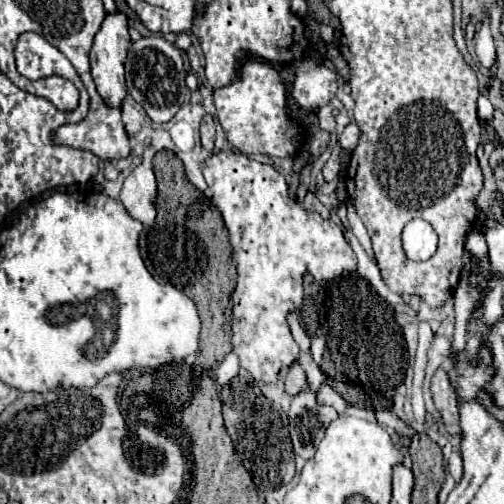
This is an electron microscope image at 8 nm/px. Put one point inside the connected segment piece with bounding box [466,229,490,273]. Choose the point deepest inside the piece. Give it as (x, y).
(476, 244)

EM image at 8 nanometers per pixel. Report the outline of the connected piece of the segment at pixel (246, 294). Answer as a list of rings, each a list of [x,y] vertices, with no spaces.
[[[220,151],[202,163],[202,173],[214,193],[212,201],[220,209],[230,233],[232,257],[238,263],[238,279],[232,293],[232,351],[238,355],[240,367],[244,367],[254,377],[254,381],[274,383],[278,379],[278,373],[294,363],[300,353],[296,341],[292,339],[286,317],[288,313],[302,307],[302,275],[310,271],[316,279],[329,284],[338,277],[356,271],[356,255],[346,243],[342,229],[334,221],[322,219],[320,213],[304,211],[288,195],[286,179],[272,165],[250,161],[242,153]]]

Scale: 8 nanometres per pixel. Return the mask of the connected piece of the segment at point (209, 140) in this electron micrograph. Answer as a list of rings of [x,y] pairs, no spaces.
[[[204,115],[202,125],[200,125],[200,139],[202,139],[202,147],[212,151],[214,149],[214,135],[216,135],[216,125],[212,115]]]

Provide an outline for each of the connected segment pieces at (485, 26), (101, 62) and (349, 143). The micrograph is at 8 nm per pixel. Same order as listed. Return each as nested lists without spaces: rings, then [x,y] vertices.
[[[482,21],[480,31],[476,33],[476,55],[484,67],[492,67],[496,59],[496,45],[490,33],[490,21]]]
[[[120,11],[114,13],[106,13],[104,23],[100,27],[100,31],[96,33],[92,51],[90,51],[90,65],[92,65],[92,77],[94,83],[100,91],[100,95],[104,95],[104,99],[108,99],[110,107],[120,107],[122,99],[126,95],[126,83],[124,83],[124,61],[126,61],[126,53],[128,53],[128,45],[130,45],[130,33],[128,33],[128,17]]]
[[[354,123],[346,125],[346,129],[340,135],[340,147],[346,149],[346,151],[352,151],[356,147],[356,143],[358,143],[358,137],[360,137],[360,129]]]

